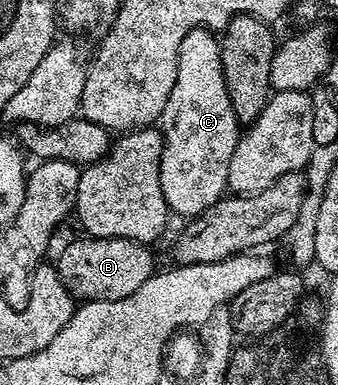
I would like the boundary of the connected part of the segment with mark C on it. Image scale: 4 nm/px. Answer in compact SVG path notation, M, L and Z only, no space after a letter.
M191 29L186 39L182 39L174 91L166 99L158 128L164 134L160 160L162 195L175 216L177 213L183 219L197 217L225 196L230 159L234 159L234 149L242 134L241 123L226 91L220 42L213 30Z

